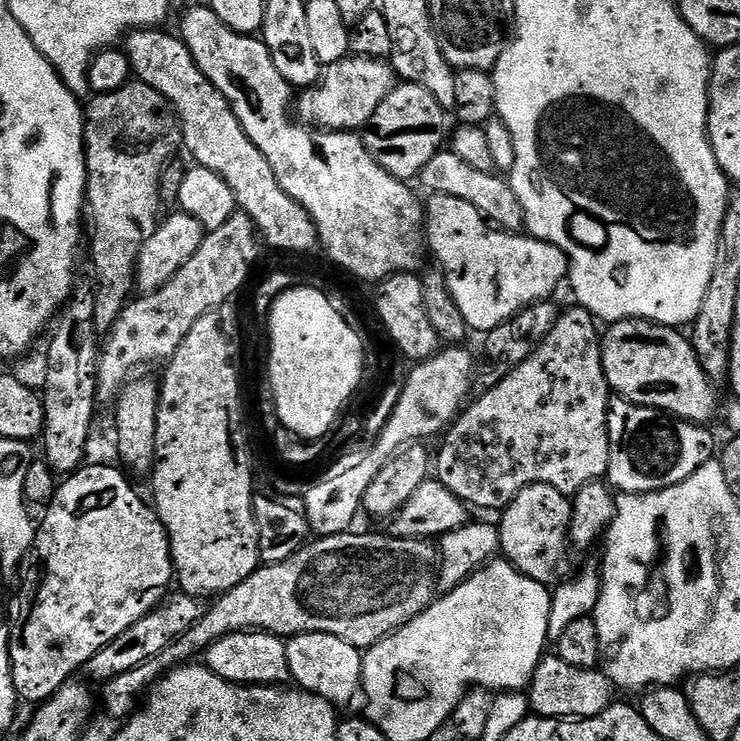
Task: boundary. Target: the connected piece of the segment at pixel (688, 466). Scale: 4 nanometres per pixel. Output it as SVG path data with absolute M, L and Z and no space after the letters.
M616 398L608 405L608 475L607 483L620 494L639 494L642 492L660 492L663 488L674 486L694 470L698 470L707 460L713 459L718 452L716 440L707 432L704 424L692 423L682 417L673 416L646 405L636 405L632 401Z

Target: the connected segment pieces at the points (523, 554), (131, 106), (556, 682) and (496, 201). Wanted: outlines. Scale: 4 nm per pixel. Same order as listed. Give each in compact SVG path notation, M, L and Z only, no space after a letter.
M531 484L526 486L512 499L507 508L503 509L500 529L500 552L507 563L516 565L516 569L531 580L549 586L557 583L556 575L564 564L564 555L570 549L570 533L572 531L572 500L565 493L559 492L549 484Z
M129 82L126 86L122 86L118 90L114 90L113 92L101 92L99 94L93 95L91 99L87 101L86 107L84 108L84 157L86 158L86 166L88 167L88 195L86 197L86 212L90 217L90 224L92 220L92 260L96 263L96 280L94 279L94 291L96 293L96 297L94 298L94 322L96 323L97 333L107 334L108 331L114 326L114 322L118 322L118 318L122 314L122 310L128 303L130 303L130 295L128 296L128 291L133 291L134 288L134 277L136 274L136 263L138 262L138 258L142 254L142 246L146 246L146 242L150 242L150 238L154 234L154 230L157 226L160 225L162 219L162 211L160 212L160 204L162 205L162 197L160 195L160 180L164 176L164 170L168 167L169 164L173 163L176 151L181 151L182 148L182 137L180 135L180 122L176 118L176 111L172 108L172 103L167 100L162 94L158 94L158 90L154 90L150 86L146 86L145 84L139 82Z
M554 654L545 655L532 675L532 682L526 692L531 711L538 716L551 716L554 720L575 718L585 720L597 716L614 703L614 685L603 671L596 668L569 666Z
M441 150L422 166L418 177L419 183L424 183L425 193L438 196L449 196L450 198L462 198L462 202L470 202L470 206L483 214L489 224L513 234L519 233L525 227L524 204L518 202L518 194L511 183L508 184L503 175L496 172L483 172L474 170L467 162L462 162L458 154L450 150Z

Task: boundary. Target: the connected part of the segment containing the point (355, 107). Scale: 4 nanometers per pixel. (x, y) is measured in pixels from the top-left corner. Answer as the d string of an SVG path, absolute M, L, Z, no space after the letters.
M352 56L327 65L320 83L301 91L294 108L299 119L309 126L329 132L356 132L370 122L374 110L382 106L382 98L386 98L386 94L390 94L397 83L398 77L391 63Z

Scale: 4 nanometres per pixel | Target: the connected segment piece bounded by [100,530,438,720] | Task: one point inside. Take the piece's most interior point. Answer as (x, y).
(360, 587)

